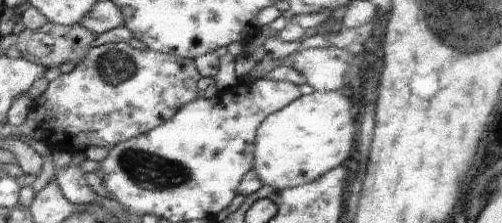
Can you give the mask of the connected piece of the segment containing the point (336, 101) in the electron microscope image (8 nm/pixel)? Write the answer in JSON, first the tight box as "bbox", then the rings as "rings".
{"bbox":[251,91,355,190],"rings":[[[313,91],[308,95],[301,95],[293,99],[279,110],[273,111],[263,118],[257,126],[255,140],[253,140],[253,160],[251,170],[261,180],[261,184],[273,190],[285,190],[294,186],[313,182],[324,172],[343,164],[353,148],[353,134],[355,134],[354,118],[351,118],[352,98],[339,95],[339,92]]]}

